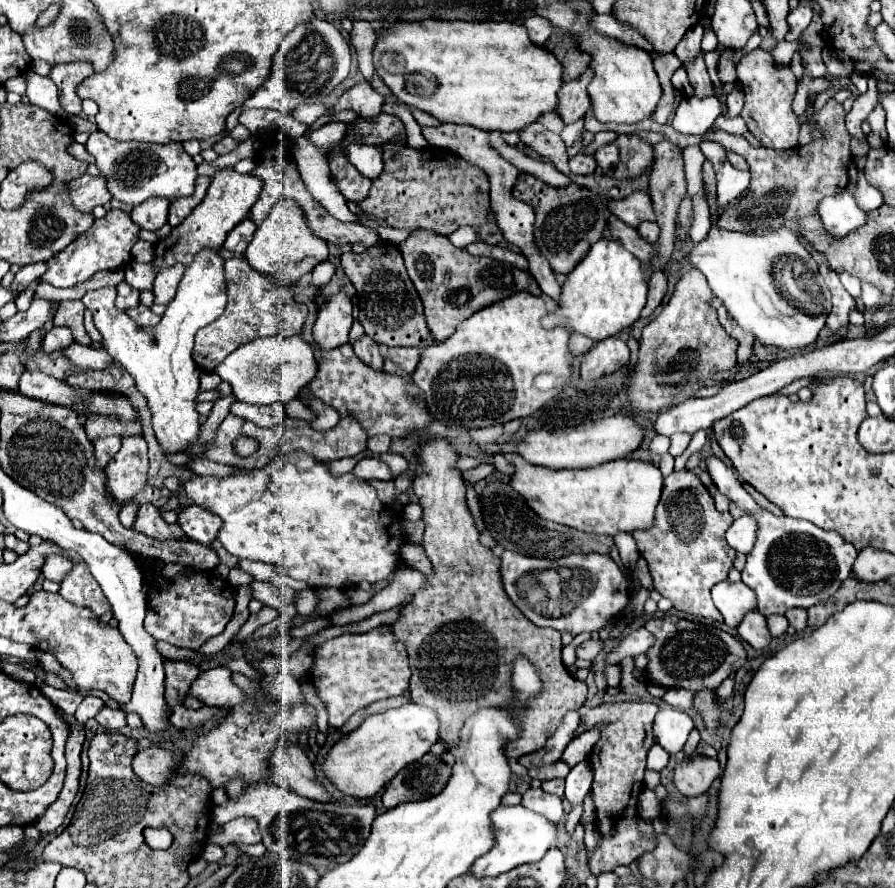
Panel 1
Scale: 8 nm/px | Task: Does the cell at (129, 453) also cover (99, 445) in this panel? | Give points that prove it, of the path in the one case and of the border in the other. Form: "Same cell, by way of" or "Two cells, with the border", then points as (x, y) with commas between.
Two cells, with the border (103, 470), (108, 465), (108, 462), (111, 462), (112, 458), (114, 458), (114, 456), (118, 453), (118, 450), (120, 450), (122, 438)

